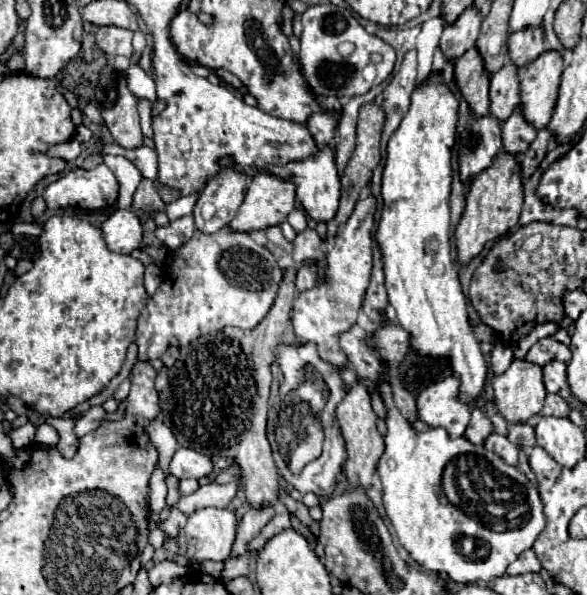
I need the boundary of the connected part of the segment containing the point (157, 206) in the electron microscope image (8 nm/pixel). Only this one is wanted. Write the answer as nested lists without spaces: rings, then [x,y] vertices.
[[[144,177],[140,179],[138,189],[134,193],[134,211],[138,213],[140,219],[144,213],[154,215],[156,211],[164,211],[164,201],[162,197],[158,197],[158,189],[152,179],[144,179]]]

